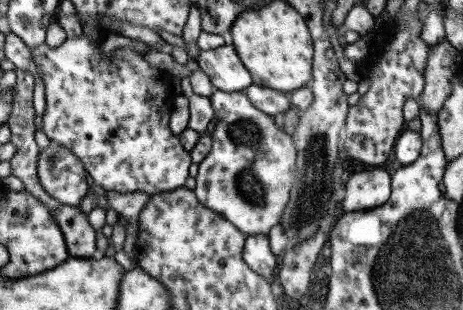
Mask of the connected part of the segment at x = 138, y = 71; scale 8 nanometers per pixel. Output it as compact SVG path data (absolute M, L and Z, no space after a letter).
M84 34L66 38L54 48L41 43L31 49L33 62L40 66L44 88L41 130L48 139L61 143L76 155L98 192L141 191L152 195L176 189L188 177L188 165L191 163L189 152L168 128L174 95L167 85L171 85L172 77L146 62L144 54L148 49L158 50L143 43L131 43L129 47L116 48L109 58L103 58L100 41L92 42Z

